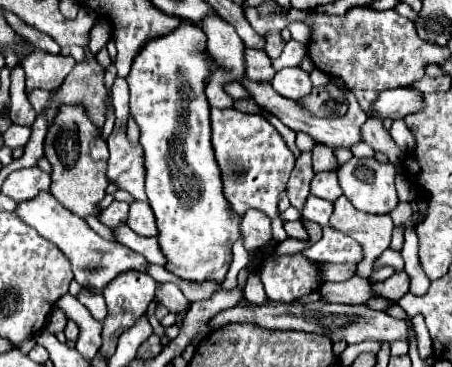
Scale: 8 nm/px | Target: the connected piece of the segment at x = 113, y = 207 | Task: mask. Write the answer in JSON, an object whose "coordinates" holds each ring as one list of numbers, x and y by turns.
{"coordinates":[[111,202,105,210,101,210,101,214,97,218,105,226,115,228,115,226,127,224,127,216,129,216,129,204,127,202]]}

